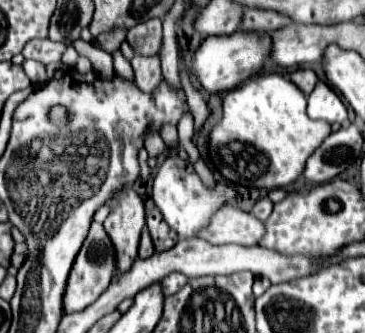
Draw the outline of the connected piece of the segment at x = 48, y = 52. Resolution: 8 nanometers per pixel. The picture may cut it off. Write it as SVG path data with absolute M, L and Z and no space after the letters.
M36 38L36 40L30 40L24 50L22 50L22 56L24 58L32 58L32 60L38 60L42 64L50 64L50 62L58 62L60 56L62 56L62 48L64 44L58 44L58 42L52 42L48 38Z

